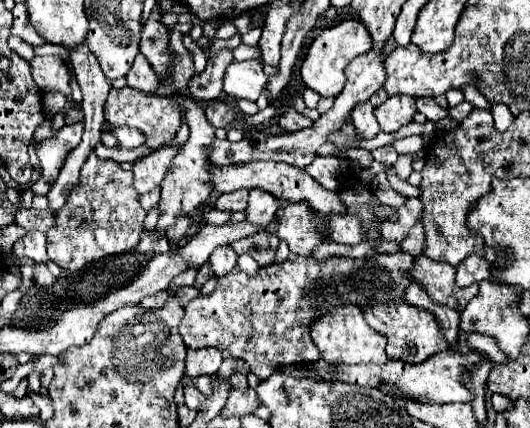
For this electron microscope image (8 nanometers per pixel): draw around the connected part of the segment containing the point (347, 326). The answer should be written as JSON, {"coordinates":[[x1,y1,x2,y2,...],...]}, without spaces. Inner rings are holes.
{"coordinates":[[343,306,335,314,327,314,323,318,313,320,311,338,313,338,315,346,319,348,321,358,325,362,339,362,339,364,377,362,377,364,385,364,385,360,389,360,385,354,385,338,365,324,363,310,359,310,357,306]]}

